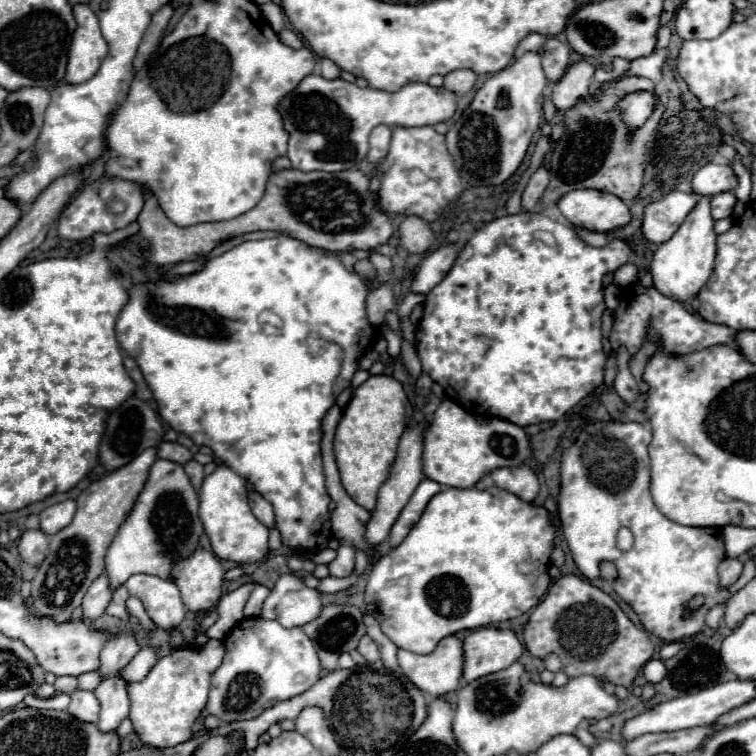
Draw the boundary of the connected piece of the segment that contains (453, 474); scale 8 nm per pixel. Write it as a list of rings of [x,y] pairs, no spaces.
[[[443,399],[433,421],[423,431],[423,475],[447,487],[473,487],[485,473],[497,467],[515,467],[531,457],[531,443],[519,425],[491,419],[481,425],[471,413],[451,399]]]

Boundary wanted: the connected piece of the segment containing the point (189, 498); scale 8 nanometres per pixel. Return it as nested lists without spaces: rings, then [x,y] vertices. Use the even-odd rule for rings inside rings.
[[[157,459],[149,469],[147,483],[129,517],[121,523],[107,549],[105,575],[109,579],[109,589],[117,591],[131,575],[137,573],[171,579],[173,565],[197,551],[201,535],[203,523],[199,519],[199,493],[185,475],[183,465]]]

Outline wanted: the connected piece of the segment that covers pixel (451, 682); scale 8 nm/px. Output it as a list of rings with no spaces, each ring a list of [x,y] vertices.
[[[455,635],[445,637],[431,655],[417,655],[399,649],[403,673],[431,697],[443,697],[461,685],[463,677],[463,641]]]

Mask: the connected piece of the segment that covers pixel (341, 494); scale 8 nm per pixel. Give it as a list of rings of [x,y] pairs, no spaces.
[[[333,405],[329,409],[329,413],[325,415],[323,439],[321,439],[327,493],[335,501],[335,509],[333,509],[333,515],[331,515],[333,533],[335,533],[335,537],[355,545],[357,549],[367,549],[365,539],[363,539],[363,531],[365,531],[365,521],[369,519],[369,511],[359,507],[345,493],[345,489],[341,487],[339,471],[337,471],[337,465],[335,465],[335,457],[333,457],[333,435],[335,435],[335,427],[339,423],[339,417],[341,417],[341,407]]]

